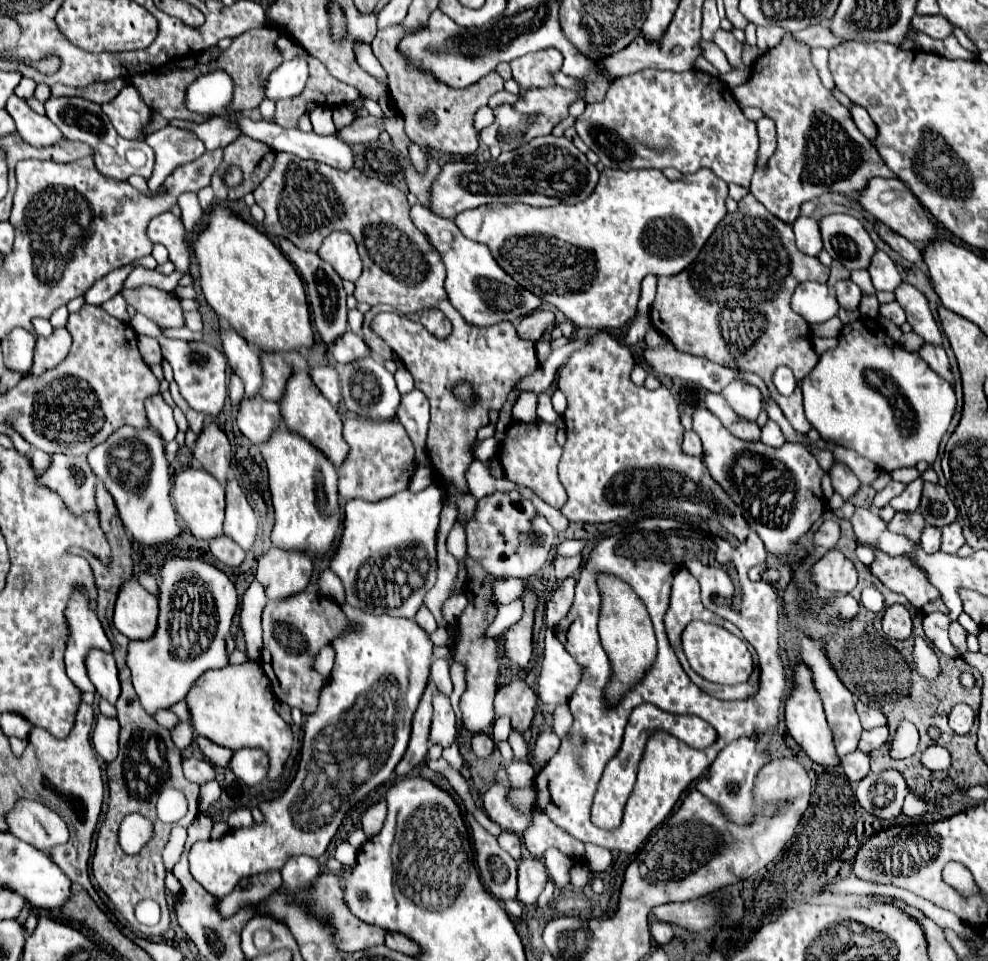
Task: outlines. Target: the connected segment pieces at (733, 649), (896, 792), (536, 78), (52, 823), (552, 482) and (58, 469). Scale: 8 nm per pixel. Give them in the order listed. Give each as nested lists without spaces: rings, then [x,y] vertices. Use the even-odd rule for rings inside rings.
[[[693,621],[683,631],[683,651],[697,675],[701,675],[707,681],[713,683],[727,683],[727,681],[747,681],[749,673],[753,671],[751,653],[747,651],[747,645],[729,633],[727,629],[703,621]]]
[[[887,769],[881,773],[869,773],[857,783],[857,799],[861,807],[871,811],[875,817],[893,819],[901,813],[903,799],[909,787],[903,775],[895,769]]]
[[[549,47],[545,51],[539,51],[535,55],[523,55],[515,61],[511,61],[513,79],[529,89],[529,87],[549,87],[553,85],[551,71],[557,71],[563,63],[563,55]]]
[[[19,799],[13,809],[5,813],[5,821],[9,823],[9,833],[41,851],[69,839],[65,821],[41,801]]]
[[[535,419],[533,423],[511,423],[505,431],[507,439],[499,447],[499,459],[505,459],[505,477],[509,481],[527,485],[551,507],[561,507],[567,501],[567,493],[557,477],[557,463],[563,449],[555,441],[555,431],[557,427],[543,419]]]
[[[53,455],[53,465],[41,473],[41,485],[57,491],[65,505],[73,513],[97,511],[95,507],[95,475],[89,469],[85,457],[67,457],[67,455]]]

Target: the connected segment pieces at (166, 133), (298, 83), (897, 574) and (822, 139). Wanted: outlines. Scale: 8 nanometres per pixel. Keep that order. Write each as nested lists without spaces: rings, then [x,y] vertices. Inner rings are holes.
[[[171,125],[145,135],[143,141],[153,147],[155,157],[157,157],[153,175],[149,179],[151,191],[155,191],[157,181],[165,179],[175,167],[189,163],[205,153],[205,145],[201,143],[201,139],[195,133],[191,133],[187,129],[177,129]]]
[[[305,59],[285,61],[275,71],[269,73],[269,77],[263,85],[265,97],[271,101],[297,97],[297,95],[301,95],[305,83],[307,83],[307,77],[309,77],[309,71],[307,71]]]
[[[858,540],[857,544],[869,547],[875,554],[875,561],[870,565],[871,573],[891,591],[905,595],[913,607],[921,609],[925,603],[941,597],[940,591],[925,577],[925,571],[908,557],[891,557],[874,546]]]
[[[785,31],[783,39],[763,53],[753,77],[733,89],[739,107],[759,107],[777,125],[777,149],[767,171],[755,171],[751,193],[779,219],[793,223],[803,201],[823,193],[861,191],[871,177],[893,177],[873,143],[855,127],[851,113],[823,87],[809,59],[809,45]]]

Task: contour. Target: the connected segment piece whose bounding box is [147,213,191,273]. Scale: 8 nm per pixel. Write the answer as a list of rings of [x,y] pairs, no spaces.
[[[161,213],[151,219],[147,227],[151,243],[161,243],[169,251],[169,261],[175,265],[175,271],[185,273],[189,269],[191,251],[185,239],[185,227],[181,219],[175,219],[173,213]]]

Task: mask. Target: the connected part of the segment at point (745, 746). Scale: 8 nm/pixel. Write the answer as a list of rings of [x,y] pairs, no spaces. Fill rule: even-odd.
[[[753,735],[753,737],[741,737],[729,743],[729,747],[723,747],[709,767],[707,775],[703,775],[697,781],[695,787],[699,793],[703,793],[709,801],[713,801],[731,823],[737,823],[741,827],[753,825],[753,787],[755,787],[755,777],[761,771],[765,763],[771,761],[771,753],[765,747],[761,751],[763,735]]]

